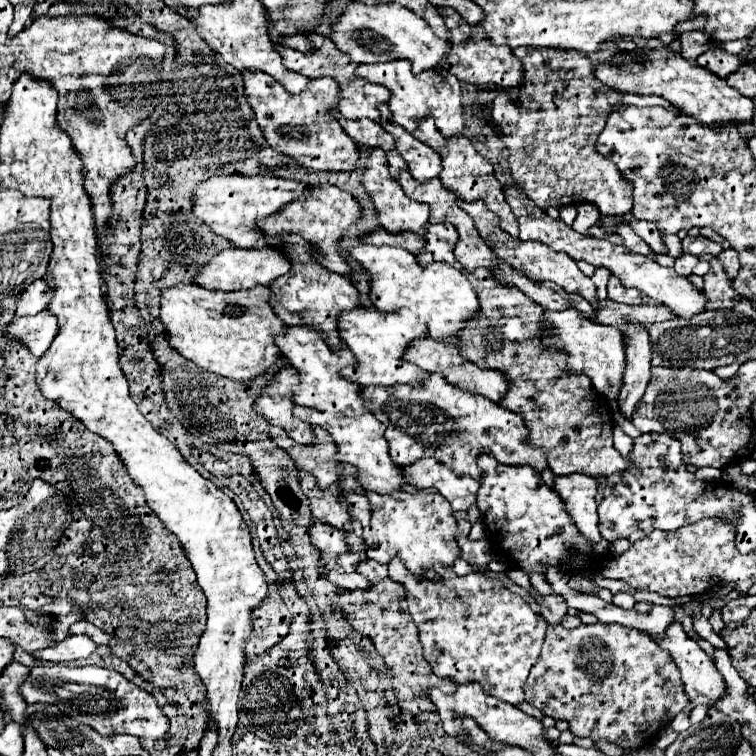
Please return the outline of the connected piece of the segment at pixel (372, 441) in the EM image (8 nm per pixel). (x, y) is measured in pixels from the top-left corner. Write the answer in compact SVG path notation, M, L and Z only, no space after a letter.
M294 406L292 414L308 424L318 424L328 430L328 434L334 438L334 442L338 446L338 452L336 452L338 462L346 462L346 464L352 464L358 468L356 480L360 482L360 486L364 490L378 492L378 494L392 494L394 490L400 490L404 484L408 484L402 474L402 468L396 468L388 454L386 438L382 436L384 434L382 422L378 422L370 412L348 418L340 412L332 414L332 412L320 412L314 408L306 408L306 406Z

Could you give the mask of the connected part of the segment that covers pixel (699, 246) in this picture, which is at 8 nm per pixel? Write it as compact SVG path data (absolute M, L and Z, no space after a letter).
M688 238L682 240L682 248L684 248L684 252L694 254L694 256L700 256L700 254L704 254L708 250L706 242L702 242L702 240L688 240Z

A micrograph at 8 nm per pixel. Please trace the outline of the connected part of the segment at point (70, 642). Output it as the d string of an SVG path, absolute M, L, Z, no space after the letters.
M68 636L64 638L62 642L56 642L56 646L50 646L50 648L44 648L44 650L38 650L34 654L36 660L42 660L42 662L54 662L54 664L66 664L66 662L74 662L74 660L80 660L80 658L88 658L92 652L94 652L96 644L88 638L88 636Z

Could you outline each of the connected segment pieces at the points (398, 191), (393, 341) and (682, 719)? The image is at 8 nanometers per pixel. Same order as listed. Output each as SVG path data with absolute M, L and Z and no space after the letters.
M372 148L370 158L364 164L364 172L360 176L362 186L366 188L366 194L372 198L376 214L378 214L378 222L384 230L392 232L392 234L400 234L402 230L406 232L416 232L416 234L424 234L426 232L426 224L428 224L428 216L430 216L430 208L422 206L414 200L410 200L402 188L398 186L398 182L390 176L388 172L388 160L386 160L386 152L380 148Z
M354 308L338 314L338 332L344 344L352 350L356 366L340 370L342 378L360 386L394 386L394 384L418 384L428 372L402 360L402 350L414 338L428 336L426 324L408 308L400 310L376 310L375 308Z
M672 622L666 632L662 636L654 636L650 634L650 638L664 650L672 656L674 664L678 666L680 674L682 674L682 682L684 682L684 690L686 690L686 696L690 700L690 706L684 708L672 722L670 722L670 728L678 730L678 732L684 732L690 728L690 722L688 722L688 716L690 716L690 710L698 704L706 704L706 706L712 706L720 696L722 696L722 676L718 676L718 670L714 670L714 662L710 662L710 656L698 646L696 640L692 640L684 628L680 626L680 622Z

